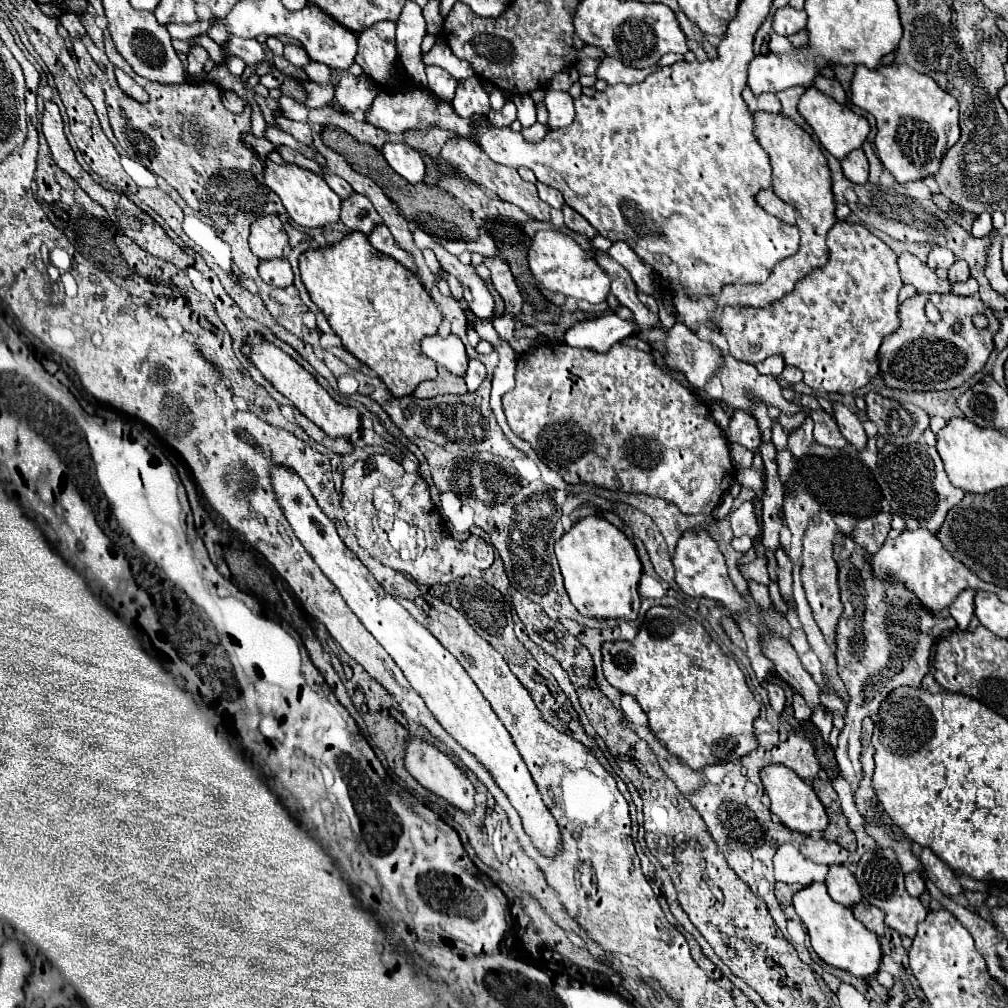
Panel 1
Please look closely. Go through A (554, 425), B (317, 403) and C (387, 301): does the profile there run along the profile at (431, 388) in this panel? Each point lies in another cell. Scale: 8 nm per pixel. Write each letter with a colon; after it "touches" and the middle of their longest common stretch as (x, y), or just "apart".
A: apart
B: apart
C: touches (426, 380)

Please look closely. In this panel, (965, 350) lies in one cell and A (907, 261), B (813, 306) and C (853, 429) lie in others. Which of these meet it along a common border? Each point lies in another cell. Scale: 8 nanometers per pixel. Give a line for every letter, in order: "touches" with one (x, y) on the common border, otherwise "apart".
A: touches (933, 293)
B: touches (886, 336)
C: apart

